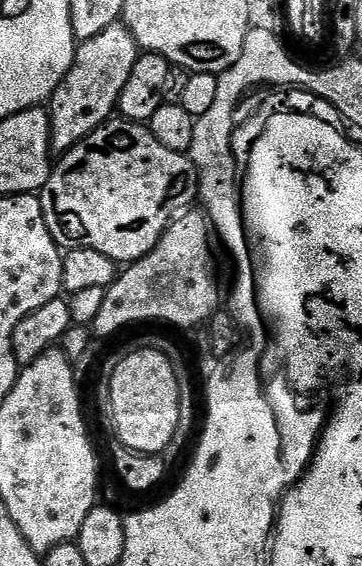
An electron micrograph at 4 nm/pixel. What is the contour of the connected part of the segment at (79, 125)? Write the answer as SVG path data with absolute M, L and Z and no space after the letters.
M124 24L109 26L76 47L73 66L47 103L49 136L54 151L64 152L71 149L95 128L114 117L123 84L127 84L131 77L138 57L137 41Z

